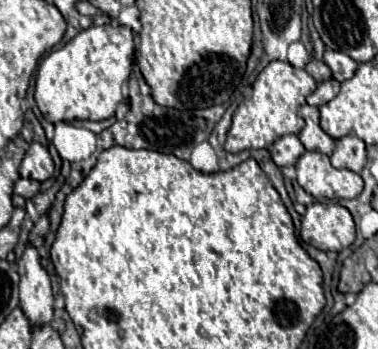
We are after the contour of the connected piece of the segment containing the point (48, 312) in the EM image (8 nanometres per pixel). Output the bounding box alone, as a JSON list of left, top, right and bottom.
[18,245,54,327]

